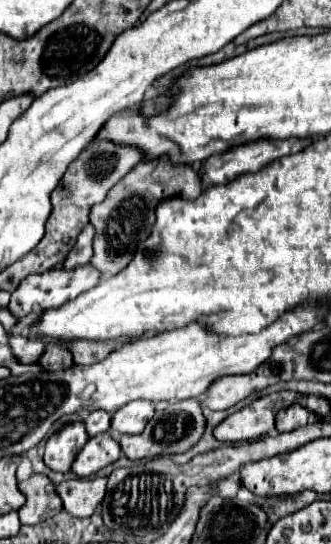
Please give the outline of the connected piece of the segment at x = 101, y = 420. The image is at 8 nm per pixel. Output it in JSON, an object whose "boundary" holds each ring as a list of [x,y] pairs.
{"boundary":[[[92,411],[84,423],[86,423],[86,433],[90,437],[94,437],[98,433],[108,431],[108,427],[110,427],[110,415],[106,411]]]}

